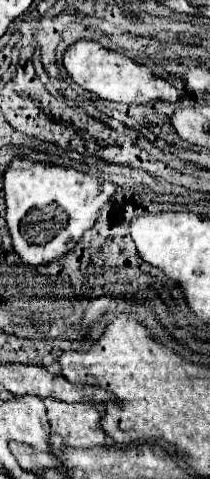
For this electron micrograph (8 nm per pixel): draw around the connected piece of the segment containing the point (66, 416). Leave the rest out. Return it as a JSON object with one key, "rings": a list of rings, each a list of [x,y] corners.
{"rings":[[[45,399],[49,423],[51,423],[51,445],[59,457],[65,447],[105,447],[107,433],[101,429],[101,411],[91,403],[63,403]]]}

